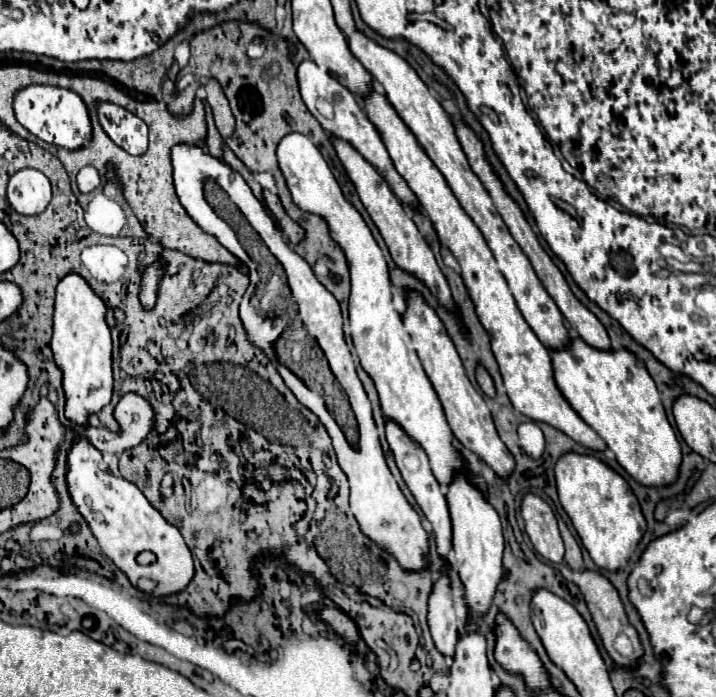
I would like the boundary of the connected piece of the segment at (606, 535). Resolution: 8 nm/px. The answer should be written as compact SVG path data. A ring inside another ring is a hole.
M565 452L555 464L555 482L557 482L559 502L561 502L563 510L569 514L569 518L571 518L583 546L589 550L593 562L605 570L619 570L629 560L633 548L637 546L637 542L641 540L641 536L645 534L645 528L647 528L639 502L637 502L635 494L631 492L627 480L595 456Z

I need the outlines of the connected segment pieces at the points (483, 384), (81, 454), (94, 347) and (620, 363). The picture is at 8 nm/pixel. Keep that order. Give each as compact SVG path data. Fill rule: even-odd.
M479 364L477 366L477 384L479 388L487 394L487 396L495 396L495 386L493 386L493 380L489 376L489 372Z
M83 438L77 440L67 456L67 464L69 464L67 484L73 502L77 504L91 532L99 540L101 550L129 578L131 584L135 584L139 578L151 578L157 582L155 586L157 596L183 592L191 582L191 578L195 576L195 566L193 566L193 554L185 544L179 528L169 524L161 516L161 512L149 504L149 500L135 484L113 476L109 470L101 470L97 466L99 460L101 460L99 450L95 450ZM145 550L153 552L157 556L157 562L147 566L137 564L135 560L137 554Z
M69 272L57 284L51 350L57 366L63 370L63 388L67 396L65 416L79 426L85 426L87 416L99 412L111 400L111 328L107 324L107 306L103 298L97 296L87 280L77 272Z
M571 338L563 350L549 350L553 360L555 382L569 402L569 406L607 442L617 462L643 486L665 486L675 482L681 464L681 446L661 406L659 392L645 366L639 366L639 358L625 348L599 350L589 346L583 338Z

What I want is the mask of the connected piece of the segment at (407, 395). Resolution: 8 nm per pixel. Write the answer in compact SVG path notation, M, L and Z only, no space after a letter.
M299 132L285 134L277 146L277 162L293 202L301 210L317 214L327 222L331 238L341 246L347 258L351 272L351 298L349 298L351 338L363 370L375 382L385 416L395 420L417 444L421 444L421 448L429 456L435 478L439 480L439 484L447 486L451 482L453 470L461 468L461 454L455 446L455 438L445 420L441 402L419 362L411 336L407 334L401 322L401 314L393 308L389 268L381 248L377 246L363 216L343 196L319 148L307 136Z

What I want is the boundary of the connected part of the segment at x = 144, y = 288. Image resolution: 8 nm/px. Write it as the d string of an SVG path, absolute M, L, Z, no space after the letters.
M163 260L151 262L149 266L145 266L143 274L141 274L141 286L139 286L139 302L145 310L151 310L157 302L157 294L159 294L159 282L165 274L167 264Z

